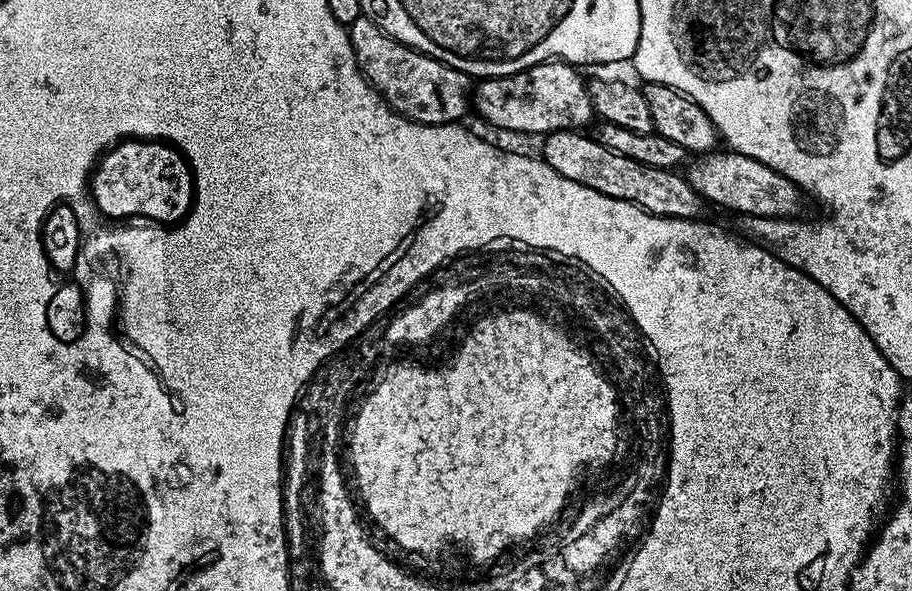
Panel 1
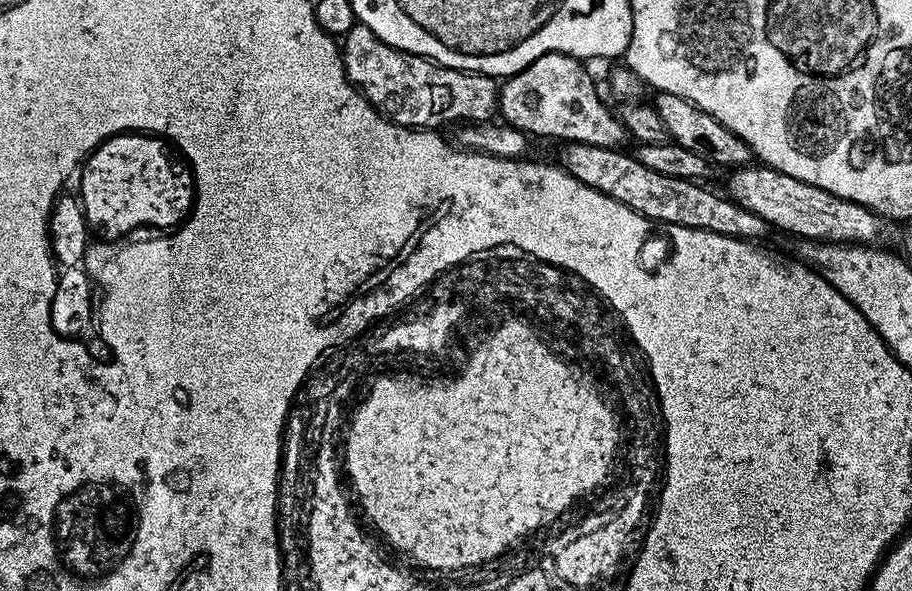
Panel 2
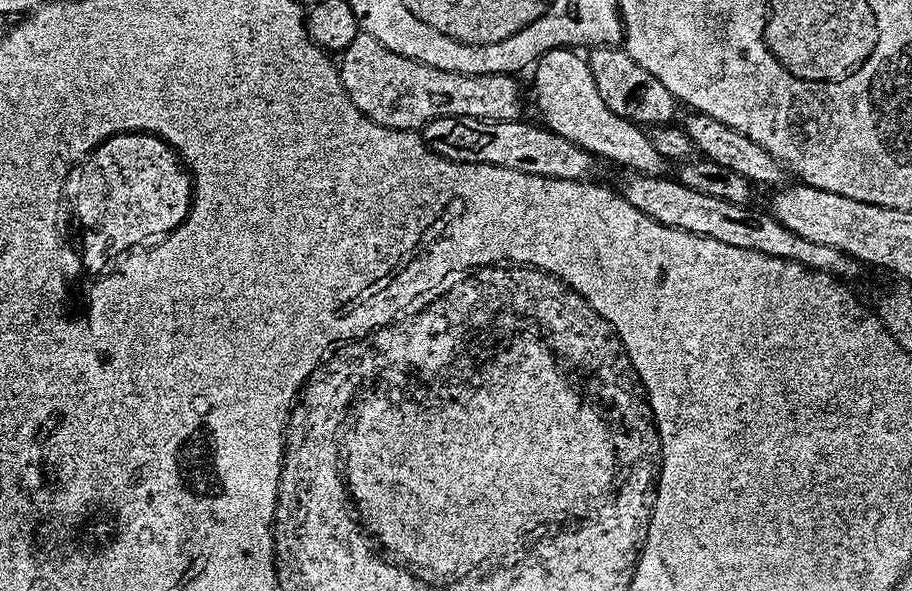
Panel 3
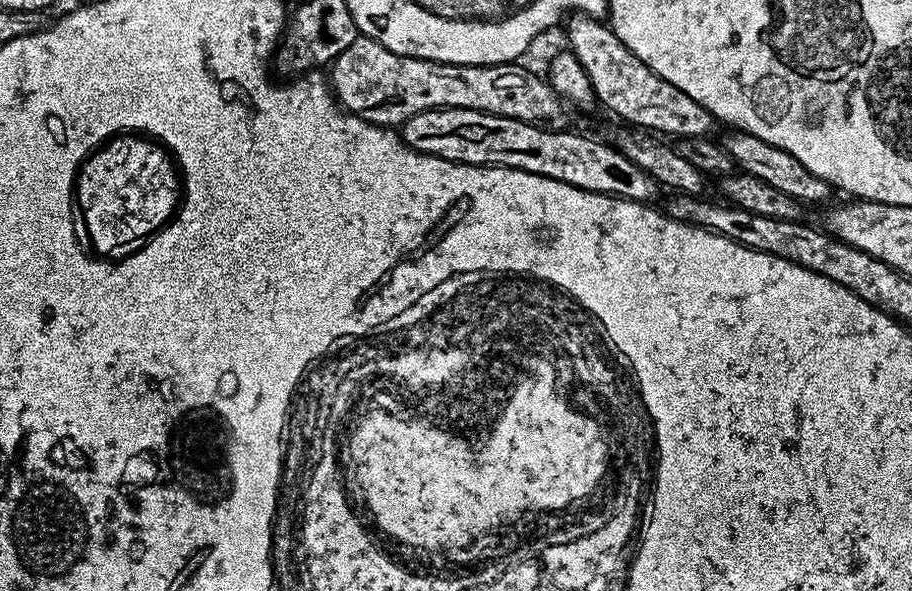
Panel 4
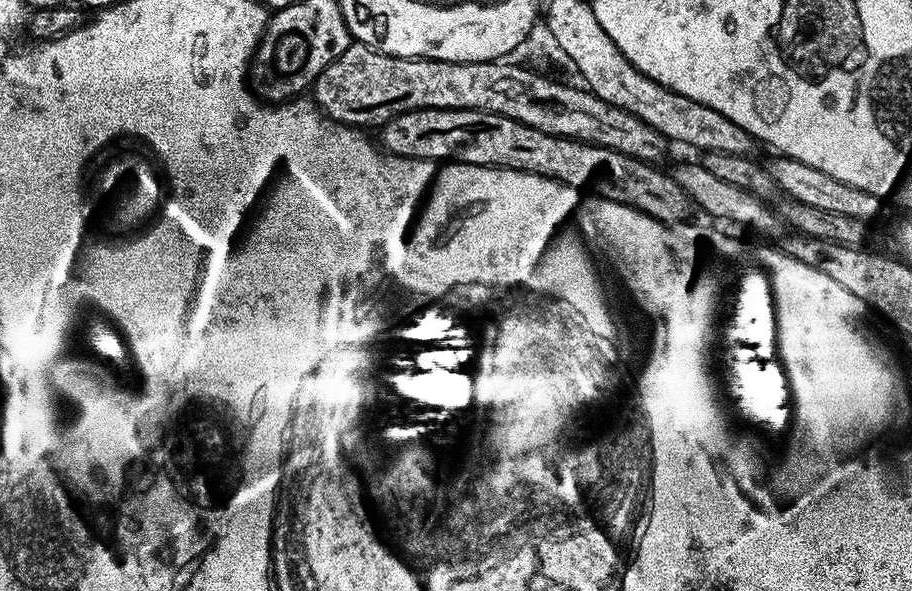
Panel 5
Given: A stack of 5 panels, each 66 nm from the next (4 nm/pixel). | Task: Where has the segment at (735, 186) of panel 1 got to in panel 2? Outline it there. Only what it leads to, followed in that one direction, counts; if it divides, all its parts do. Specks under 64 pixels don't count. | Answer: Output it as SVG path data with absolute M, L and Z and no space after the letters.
M745 166L735 169L729 176L732 177L728 180L726 192L730 199L758 214L758 218L765 220L773 229L793 232L804 240L866 245L871 245L875 241L872 239L880 232L881 217L866 206L844 200L818 186L810 186L810 182L790 178L790 174L782 174L776 168Z

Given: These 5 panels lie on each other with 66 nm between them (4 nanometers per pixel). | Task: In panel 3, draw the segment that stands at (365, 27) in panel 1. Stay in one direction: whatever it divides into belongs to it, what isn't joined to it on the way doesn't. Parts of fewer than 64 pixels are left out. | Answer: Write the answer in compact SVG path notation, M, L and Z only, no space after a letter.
M366 31L356 33L354 42L339 53L338 67L342 86L354 102L357 110L387 128L401 130L420 130L429 120L439 116L477 116L478 118L494 118L495 120L517 119L516 103L520 100L520 84L517 77L502 72L451 72L445 68L436 68L432 64L423 64L421 60L411 60L408 56L390 50L378 38Z

